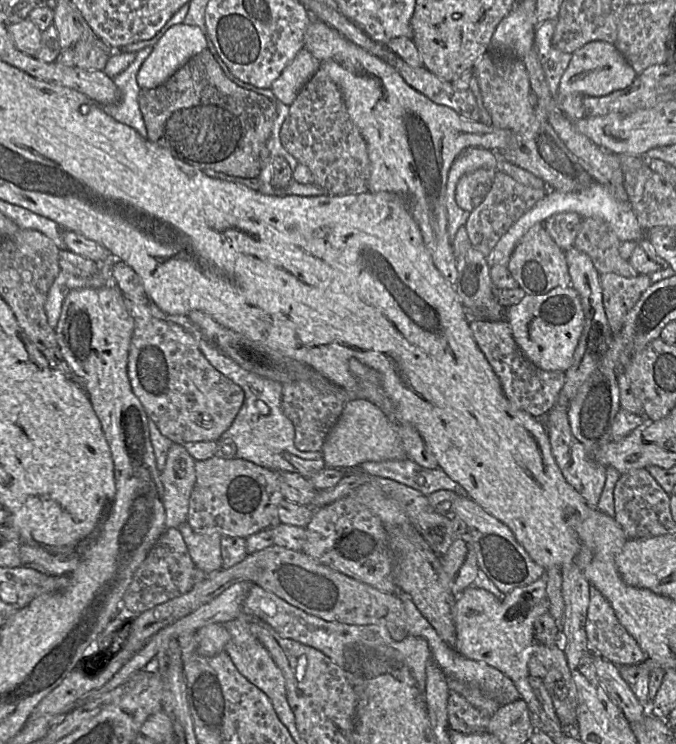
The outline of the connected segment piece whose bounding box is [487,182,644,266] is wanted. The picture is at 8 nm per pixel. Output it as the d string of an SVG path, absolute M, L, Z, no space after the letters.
M594 182L586 189L574 192L561 192L554 189L548 189L546 195L500 238L490 255L487 257L488 261L491 265L507 266L516 245L531 227L536 224L543 224L550 216L562 212L576 212L581 215L582 218L593 217L604 220L609 224L621 242L630 240L637 242L642 238L644 232L639 225L630 201L622 201L616 198L608 188L601 183Z

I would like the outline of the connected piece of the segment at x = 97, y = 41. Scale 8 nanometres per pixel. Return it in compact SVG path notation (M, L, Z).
M94 33L73 47L73 66L83 70L103 70L114 51Z

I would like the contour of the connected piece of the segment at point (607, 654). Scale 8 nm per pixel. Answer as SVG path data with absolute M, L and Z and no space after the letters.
M590 585L585 631L590 650L618 665L647 659L636 640L622 626L608 600Z

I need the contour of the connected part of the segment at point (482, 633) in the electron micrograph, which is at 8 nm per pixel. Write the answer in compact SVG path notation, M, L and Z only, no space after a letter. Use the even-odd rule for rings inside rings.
M541 577L498 598L484 589L470 586L457 596L454 605L456 640L453 648L461 656L487 664L510 678L527 704L529 713L536 714L549 726L550 718L527 678L529 647L534 642L534 623L550 609L546 587L546 577Z

